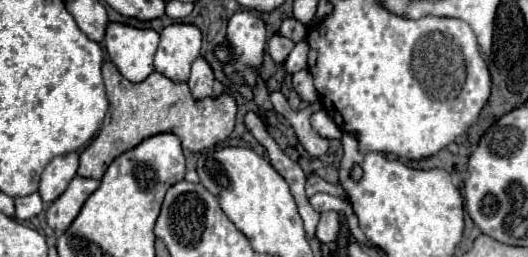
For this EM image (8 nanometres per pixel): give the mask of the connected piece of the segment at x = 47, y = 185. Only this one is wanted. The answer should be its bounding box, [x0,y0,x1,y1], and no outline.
[38,153,78,205]

